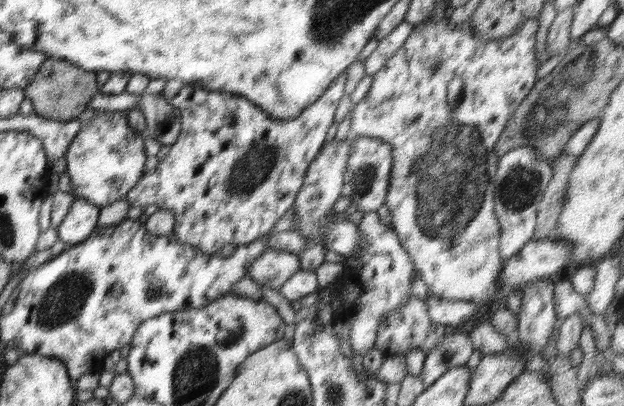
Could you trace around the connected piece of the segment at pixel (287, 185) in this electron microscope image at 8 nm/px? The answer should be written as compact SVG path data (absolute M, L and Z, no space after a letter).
M346 71L336 77L324 94L307 106L300 116L273 119L242 96L206 91L169 80L160 95L179 112L181 133L170 152L158 162L156 170L143 174L125 199L131 207L146 209L149 205L156 205L160 210L172 210L175 219L173 232L178 241L205 254L216 255L225 245L241 246L261 239L282 215L293 209L306 170L324 147L338 103L345 96L345 86Z

